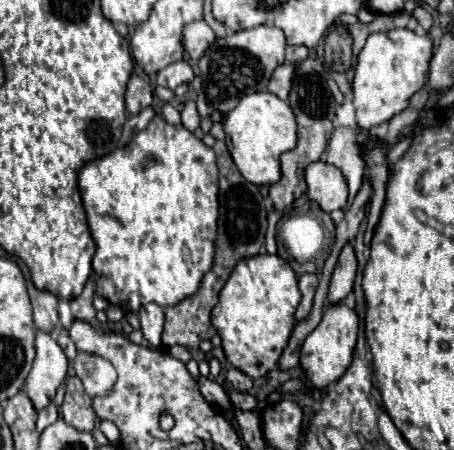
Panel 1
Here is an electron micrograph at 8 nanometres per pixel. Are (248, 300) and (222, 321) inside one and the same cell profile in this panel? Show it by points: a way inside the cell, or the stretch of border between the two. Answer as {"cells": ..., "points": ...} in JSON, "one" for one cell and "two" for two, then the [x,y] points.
{"cells":"one","points":[[221,315]]}

